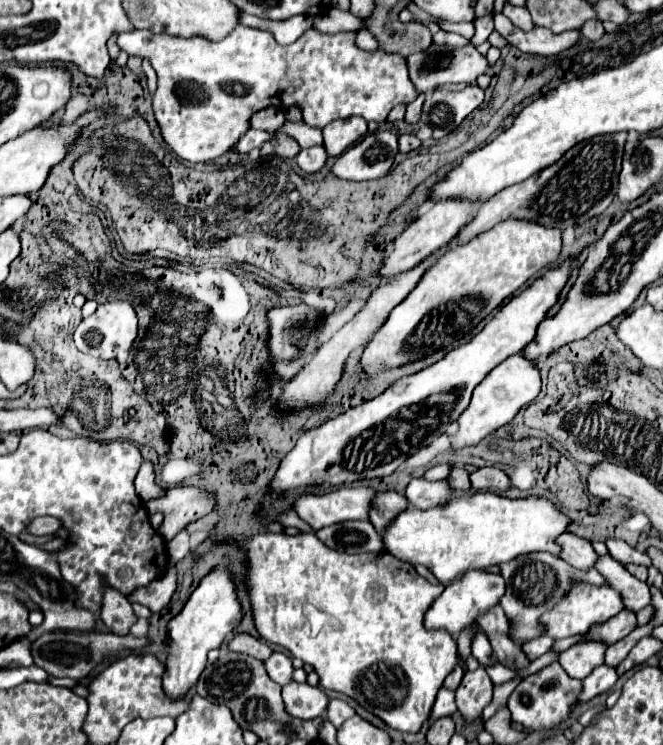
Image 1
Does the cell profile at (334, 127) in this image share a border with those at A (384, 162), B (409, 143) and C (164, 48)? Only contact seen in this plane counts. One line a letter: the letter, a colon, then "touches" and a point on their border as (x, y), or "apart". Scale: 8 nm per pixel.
A: touches (352, 145)
B: apart
C: touches (345, 117)

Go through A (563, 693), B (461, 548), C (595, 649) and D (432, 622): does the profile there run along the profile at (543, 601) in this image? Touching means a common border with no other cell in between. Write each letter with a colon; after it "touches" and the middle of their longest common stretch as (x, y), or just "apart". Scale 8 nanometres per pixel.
A: apart
B: touches (530, 553)
C: apart
D: touches (505, 587)

